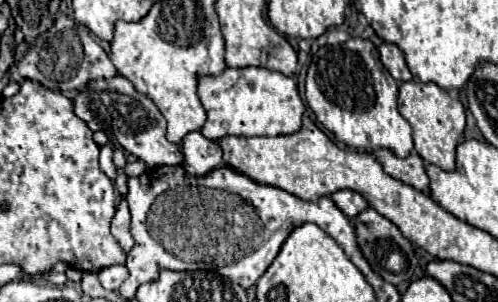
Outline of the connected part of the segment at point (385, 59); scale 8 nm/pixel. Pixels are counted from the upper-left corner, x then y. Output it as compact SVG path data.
M383 42L379 46L379 54L381 54L381 62L383 66L391 72L391 76L397 80L397 82L407 82L411 80L411 72L405 64L405 58L403 58L403 52L399 50L397 44L389 44L389 42Z

